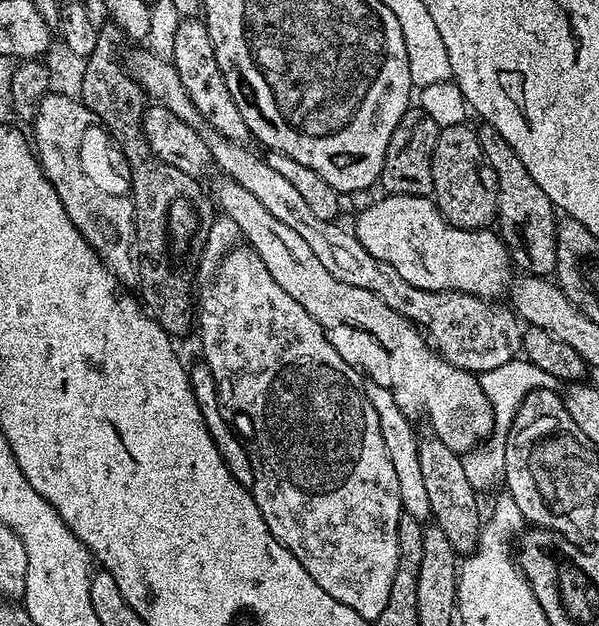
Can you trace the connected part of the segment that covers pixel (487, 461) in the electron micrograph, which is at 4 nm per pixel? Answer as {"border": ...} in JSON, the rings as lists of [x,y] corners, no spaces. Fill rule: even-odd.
{"border":[[[513,363],[494,367],[494,371],[479,374],[479,379],[482,391],[492,408],[492,432],[487,444],[463,454],[462,460],[466,467],[466,479],[470,479],[470,487],[484,491],[484,489],[494,488],[496,484],[499,486],[503,482],[504,464],[506,463],[504,440],[508,438],[508,432],[514,423],[514,415],[518,411],[518,407],[522,407],[522,399],[526,399],[526,395],[530,391],[556,389],[558,382],[554,375],[550,375],[541,369],[533,369],[527,363]]]}

